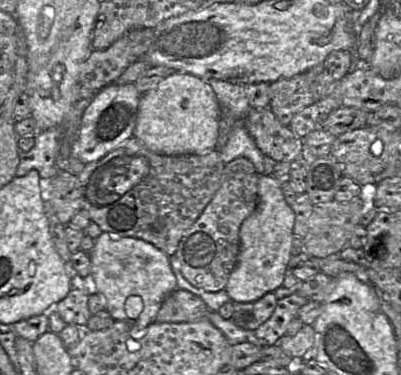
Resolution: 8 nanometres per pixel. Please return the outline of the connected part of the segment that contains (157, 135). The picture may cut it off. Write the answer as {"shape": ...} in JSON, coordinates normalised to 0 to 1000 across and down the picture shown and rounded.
{"shape":[[[436,192],[354,251],[332,360],[394,413],[504,411],[539,397],[549,312],[526,229],[491,203]]]}

